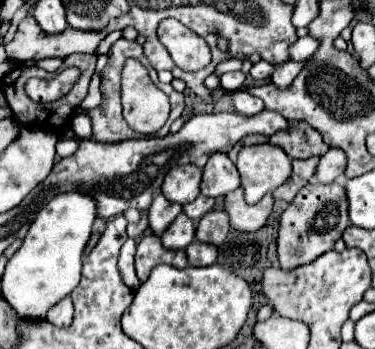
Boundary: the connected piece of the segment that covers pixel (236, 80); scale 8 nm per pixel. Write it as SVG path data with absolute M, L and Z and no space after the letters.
M227 72L221 76L221 86L227 90L227 92L233 92L233 90L239 90L245 82L245 74L243 72Z

